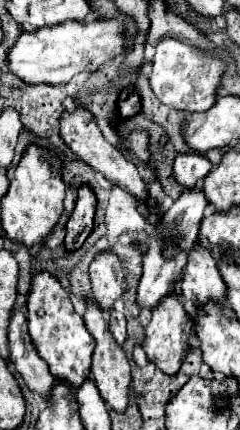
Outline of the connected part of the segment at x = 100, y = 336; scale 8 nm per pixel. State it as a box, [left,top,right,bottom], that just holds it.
[84,298,132,412]

